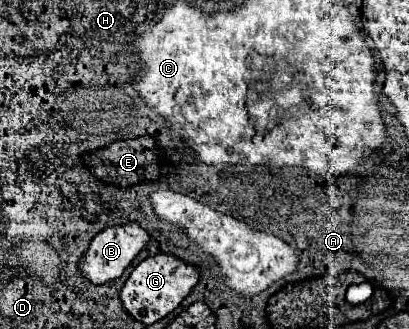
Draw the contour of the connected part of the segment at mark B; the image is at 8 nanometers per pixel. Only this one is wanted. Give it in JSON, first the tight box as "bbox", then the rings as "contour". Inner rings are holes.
{"bbox":[79,220,151,284],"contour":[[[129,220],[125,224],[119,224],[119,226],[109,226],[105,230],[101,230],[93,240],[91,240],[91,246],[89,250],[85,252],[79,268],[83,272],[83,276],[87,276],[91,282],[97,282],[97,284],[103,284],[103,282],[109,282],[109,280],[115,280],[123,274],[123,270],[133,262],[133,258],[149,244],[151,240],[151,234],[135,220]]]}

